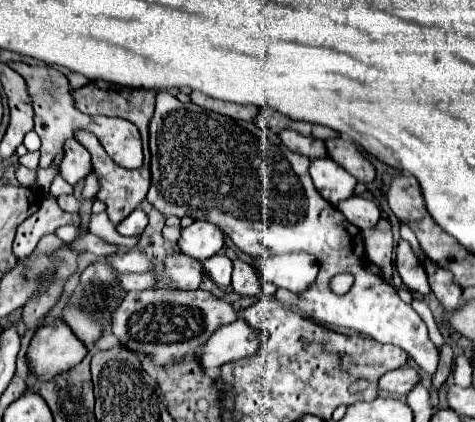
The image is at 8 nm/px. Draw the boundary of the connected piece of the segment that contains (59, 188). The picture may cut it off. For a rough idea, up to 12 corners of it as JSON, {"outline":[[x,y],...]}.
{"outline":[[57,177],[51,183],[49,195],[71,195],[73,187],[63,181],[63,177]]}

